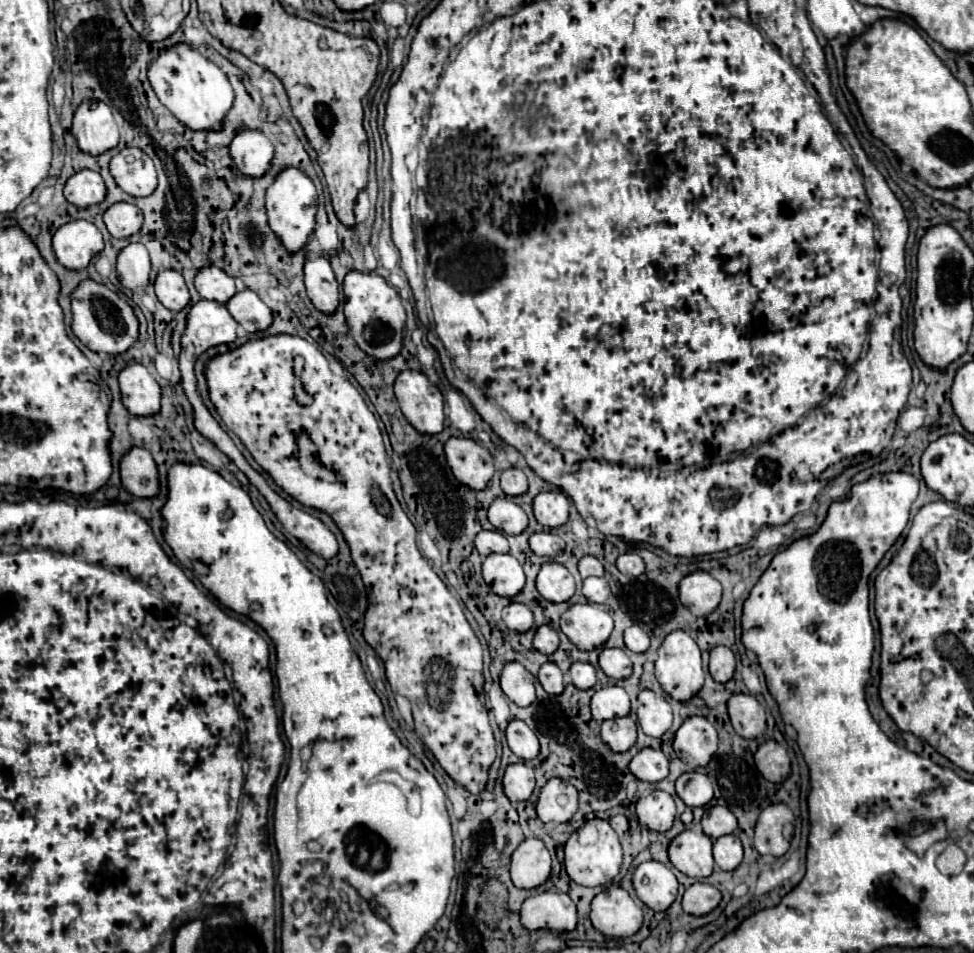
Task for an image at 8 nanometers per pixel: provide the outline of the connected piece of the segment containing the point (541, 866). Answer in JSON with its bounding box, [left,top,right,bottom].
[511,839,551,889]

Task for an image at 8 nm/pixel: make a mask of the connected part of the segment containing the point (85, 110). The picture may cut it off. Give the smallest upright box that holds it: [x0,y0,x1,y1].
[71,101,119,155]

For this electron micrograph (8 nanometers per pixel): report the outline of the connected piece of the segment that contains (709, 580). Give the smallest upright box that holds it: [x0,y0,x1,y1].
[679,571,721,617]

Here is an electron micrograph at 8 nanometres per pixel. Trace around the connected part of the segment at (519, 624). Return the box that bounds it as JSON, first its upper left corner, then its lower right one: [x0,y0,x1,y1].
[503,603,533,633]

